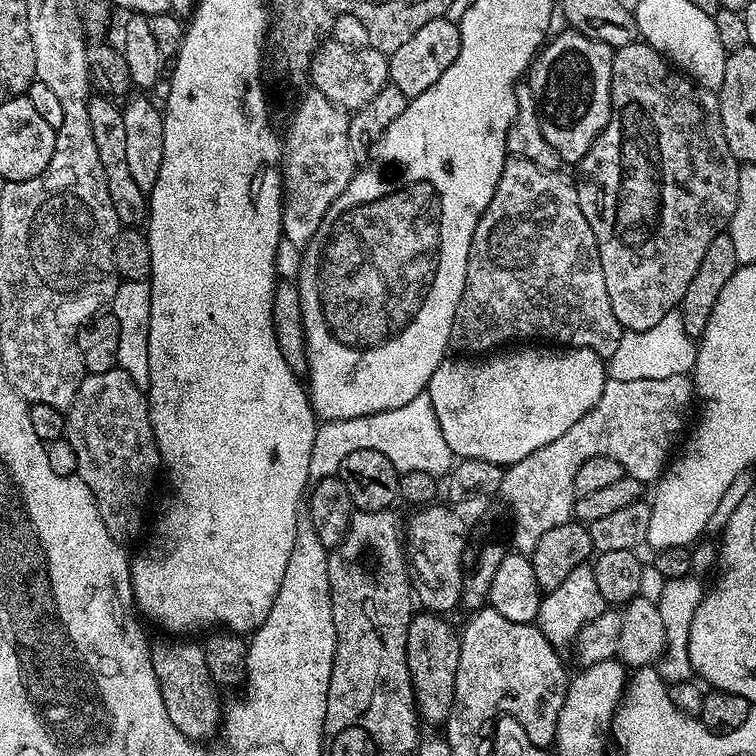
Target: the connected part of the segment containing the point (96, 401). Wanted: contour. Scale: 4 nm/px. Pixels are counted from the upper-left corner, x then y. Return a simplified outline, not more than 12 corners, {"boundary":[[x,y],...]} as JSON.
{"boundary":[[120,367],[66,410],[75,475],[118,542],[144,524],[160,451]]}

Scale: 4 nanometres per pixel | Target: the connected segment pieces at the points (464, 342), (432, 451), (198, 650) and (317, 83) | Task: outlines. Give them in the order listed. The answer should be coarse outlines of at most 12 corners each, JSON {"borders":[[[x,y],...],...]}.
{"borders":[[[505,163],[451,347],[618,350],[575,183]],[[427,394],[316,429],[309,481],[378,450],[399,473],[443,477],[454,454]],[[188,638],[151,645],[170,722],[193,742],[222,724],[204,649]],[[328,38],[311,87],[353,114],[389,83],[388,56]]]}

